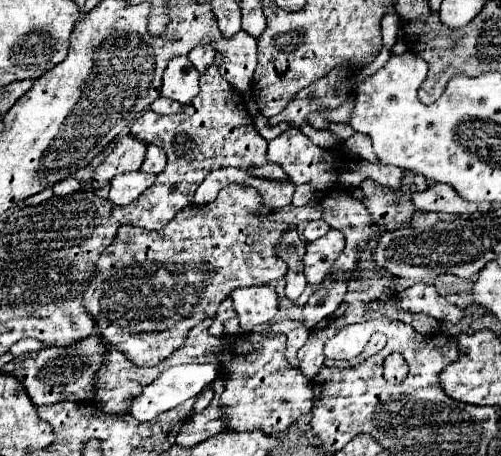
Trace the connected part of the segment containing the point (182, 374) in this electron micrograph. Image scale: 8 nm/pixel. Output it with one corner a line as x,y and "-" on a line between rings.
210,363
172,367
144,387
144,391
132,401
130,415
138,421
152,421
160,413
194,397
194,387
190,381
206,381
206,385
210,385
216,375
218,367

